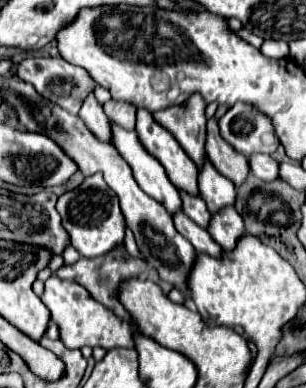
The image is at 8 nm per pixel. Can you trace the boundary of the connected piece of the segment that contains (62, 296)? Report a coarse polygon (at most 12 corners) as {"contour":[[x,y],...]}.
{"contour":[[45,281],[41,301],[69,349],[135,347],[133,327],[85,287]]}

